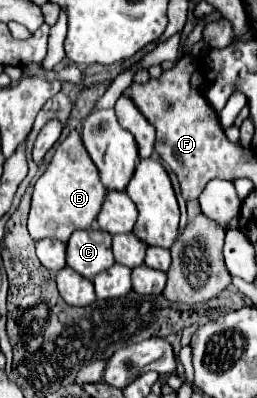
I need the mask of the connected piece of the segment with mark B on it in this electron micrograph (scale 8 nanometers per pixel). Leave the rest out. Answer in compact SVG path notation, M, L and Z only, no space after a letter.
M76 128L56 148L56 154L50 166L34 184L32 208L28 216L30 236L34 240L58 238L60 242L68 242L74 230L88 230L92 226L104 202L104 194L106 194L106 188L98 180L98 170L94 168L94 162L90 160L90 154L82 144L80 128Z

